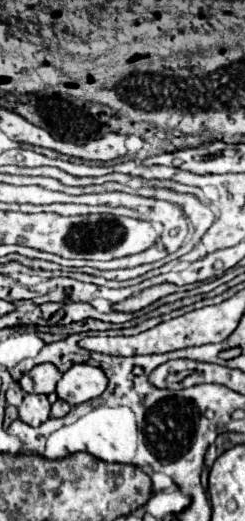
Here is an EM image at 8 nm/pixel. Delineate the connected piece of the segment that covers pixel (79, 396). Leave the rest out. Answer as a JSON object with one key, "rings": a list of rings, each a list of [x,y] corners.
{"rings":[[[73,364],[57,382],[57,396],[71,406],[97,398],[107,388],[107,376],[91,364]]]}

